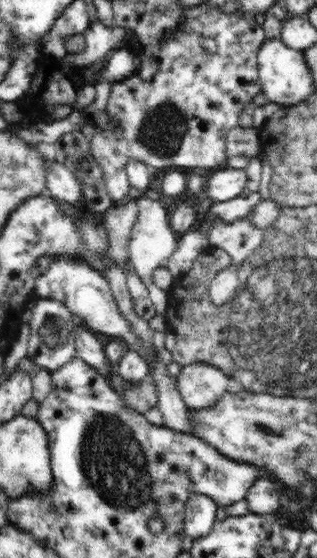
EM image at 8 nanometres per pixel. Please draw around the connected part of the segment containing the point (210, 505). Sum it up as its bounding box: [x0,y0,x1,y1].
[182,494,217,539]

